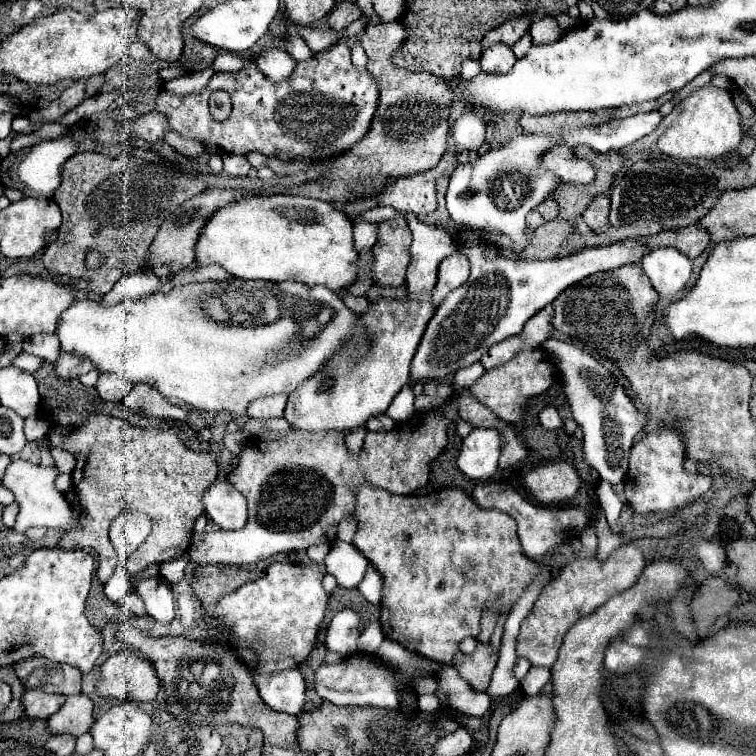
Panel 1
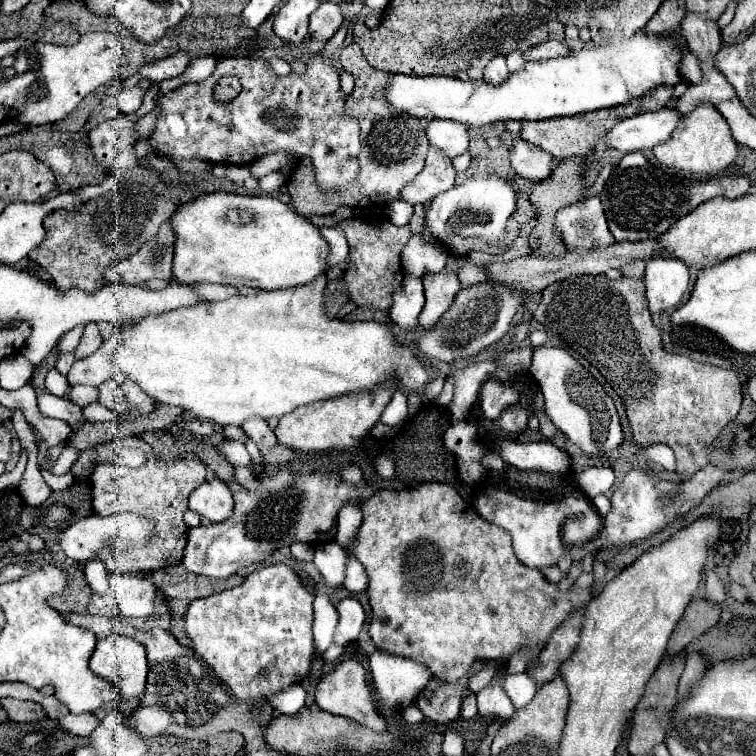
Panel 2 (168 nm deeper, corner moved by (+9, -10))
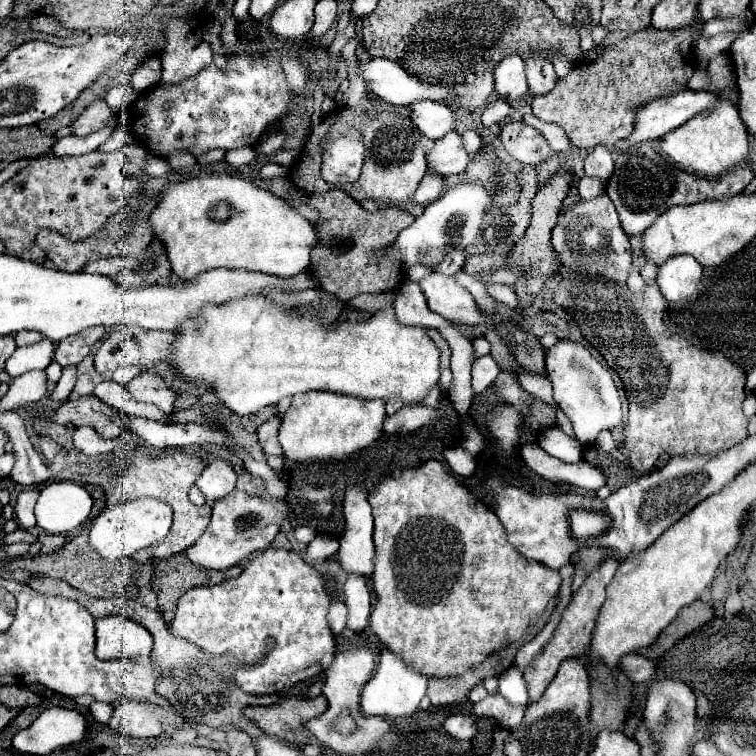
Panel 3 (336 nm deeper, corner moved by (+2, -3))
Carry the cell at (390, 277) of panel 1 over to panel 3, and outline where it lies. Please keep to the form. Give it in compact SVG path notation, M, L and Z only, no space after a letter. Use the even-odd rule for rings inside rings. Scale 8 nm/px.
M341 189L309 195L307 205L319 211L319 221L315 223L317 243L311 251L309 273L317 275L321 289L335 293L341 301L349 301L359 293L383 293L401 285L403 273L397 265L387 261L377 263L369 257L373 251L391 245L399 231L415 221L411 213L403 209L381 209L369 213Z

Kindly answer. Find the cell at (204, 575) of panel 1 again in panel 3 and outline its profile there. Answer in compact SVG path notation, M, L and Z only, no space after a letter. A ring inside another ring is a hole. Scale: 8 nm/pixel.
M187 555L155 561L151 587L157 593L159 611L167 623L173 621L177 599L191 587L209 585L209 571L191 565Z

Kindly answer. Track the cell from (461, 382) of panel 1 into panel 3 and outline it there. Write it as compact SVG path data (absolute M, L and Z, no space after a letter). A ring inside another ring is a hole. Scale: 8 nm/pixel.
M491 355L479 357L473 365L473 391L481 393L483 389L487 389L499 375L499 365L495 363L495 359Z

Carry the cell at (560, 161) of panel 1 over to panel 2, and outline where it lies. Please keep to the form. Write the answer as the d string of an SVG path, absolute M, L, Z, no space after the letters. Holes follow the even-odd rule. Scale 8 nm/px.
M524 140L514 142L510 150L510 162L516 174L526 180L542 182L552 176L552 156Z

